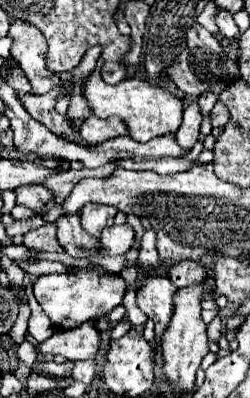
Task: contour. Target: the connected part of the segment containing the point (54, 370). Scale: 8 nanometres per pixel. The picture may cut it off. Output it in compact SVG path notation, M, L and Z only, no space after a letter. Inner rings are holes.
M54 361L40 362L38 366L42 372L51 376L69 377L72 375L73 362L66 361L62 364L57 364Z

